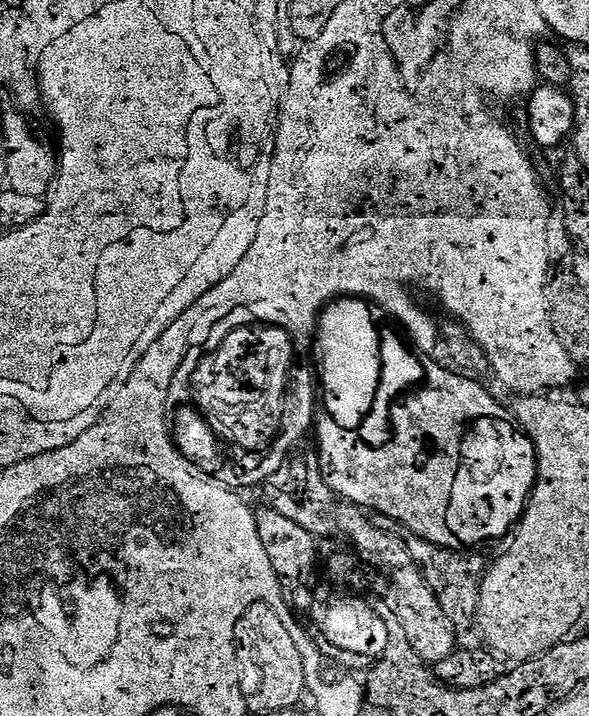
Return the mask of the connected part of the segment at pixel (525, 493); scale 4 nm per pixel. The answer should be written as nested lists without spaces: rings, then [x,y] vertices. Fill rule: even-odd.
[[[508,418],[477,419],[472,425],[468,445],[472,447],[475,454],[470,462],[464,464],[464,472],[460,472],[460,480],[456,480],[456,496],[452,496],[450,522],[452,532],[456,532],[460,540],[476,540],[482,545],[484,536],[489,536],[493,542],[499,541],[500,536],[507,537],[523,516],[525,505],[532,495],[532,487],[536,485],[536,446],[527,432],[521,430]]]

